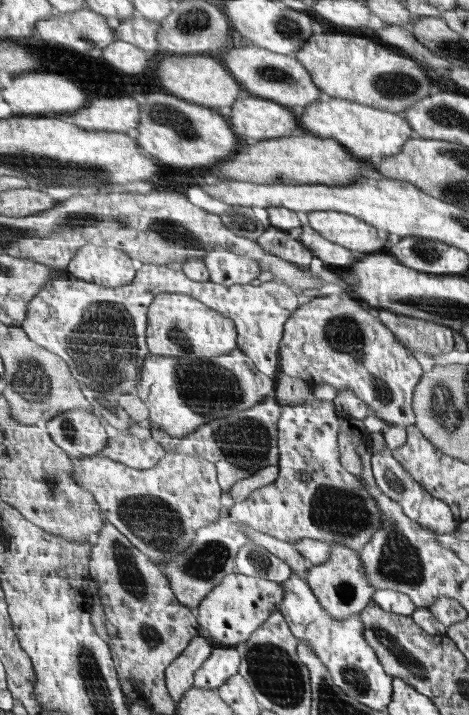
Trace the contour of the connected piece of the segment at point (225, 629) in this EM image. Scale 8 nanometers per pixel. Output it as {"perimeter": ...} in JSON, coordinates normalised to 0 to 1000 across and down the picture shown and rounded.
{"perimeter":[[[507,800],[488,803],[458,820],[420,855],[426,887],[461,903],[501,905],[529,897],[537,887],[586,856],[608,838],[603,815],[561,807],[525,806]]]}

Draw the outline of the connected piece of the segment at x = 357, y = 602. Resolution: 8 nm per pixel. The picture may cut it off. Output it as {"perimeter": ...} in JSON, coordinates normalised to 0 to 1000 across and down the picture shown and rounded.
{"perimeter":[[[642,754],[629,759],[629,766],[650,778],[652,783],[667,789],[657,799],[657,817],[672,834],[680,836],[684,848],[723,870],[744,867],[748,862],[772,857],[783,846],[795,841],[795,834],[806,822],[787,817],[780,800],[765,771],[731,759],[678,757],[667,754]]]}

